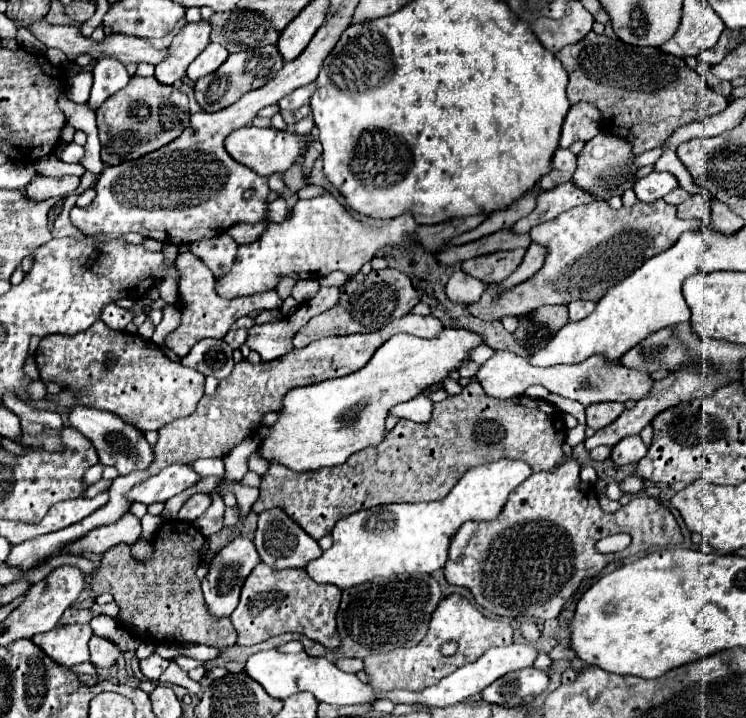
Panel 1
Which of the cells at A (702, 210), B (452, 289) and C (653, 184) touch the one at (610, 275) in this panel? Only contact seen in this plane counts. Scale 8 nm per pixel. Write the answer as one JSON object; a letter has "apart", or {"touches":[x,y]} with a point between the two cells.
{"A":{"touches":[687,218]},"B":{"touches":[479,297]},"C":{"touches":[650,201]}}

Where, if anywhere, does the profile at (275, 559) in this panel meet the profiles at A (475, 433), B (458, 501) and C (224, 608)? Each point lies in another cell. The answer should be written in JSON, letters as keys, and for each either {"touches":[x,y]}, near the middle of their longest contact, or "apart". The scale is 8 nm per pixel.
{"A":{"touches":[291,520]},"B":{"touches":[313,559]},"C":{"touches":[255,549]}}

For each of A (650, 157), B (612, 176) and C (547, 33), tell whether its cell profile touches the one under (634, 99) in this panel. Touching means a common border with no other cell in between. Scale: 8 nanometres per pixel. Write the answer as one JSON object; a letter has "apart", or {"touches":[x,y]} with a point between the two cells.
{"A":{"touches":[651,148]},"B":{"touches":[624,137]},"C":{"touches":[574,43]}}

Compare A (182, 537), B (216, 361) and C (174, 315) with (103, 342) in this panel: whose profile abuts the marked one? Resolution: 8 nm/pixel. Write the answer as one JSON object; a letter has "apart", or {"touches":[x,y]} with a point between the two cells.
{"A":"apart","B":{"touches":[192,368]},"C":{"touches":[155,344]}}

